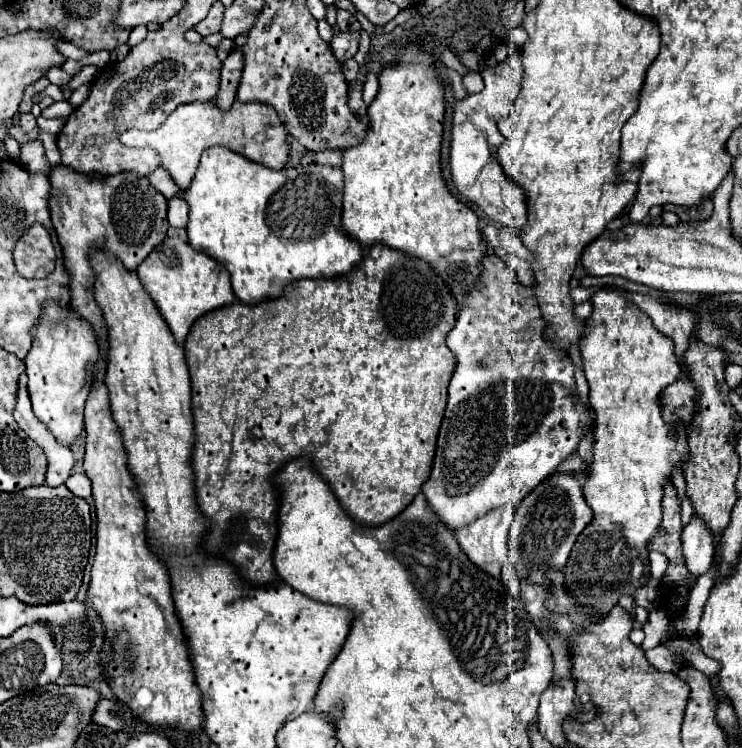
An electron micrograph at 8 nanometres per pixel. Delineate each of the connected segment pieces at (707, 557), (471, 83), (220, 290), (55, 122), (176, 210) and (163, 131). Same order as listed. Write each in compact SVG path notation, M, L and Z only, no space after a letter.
M698 514L692 516L682 532L682 548L690 574L702 576L714 558L714 536Z
M470 72L470 74L466 74L466 76L464 76L464 86L466 86L466 90L468 90L470 94L480 92L480 90L484 88L484 82L482 82L480 72Z
M166 238L160 246L156 246L148 254L148 258L138 266L136 272L140 282L144 284L156 306L160 308L178 344L186 342L188 330L192 322L200 318L200 314L232 304L236 300L236 296L232 296L230 272L214 258L194 250L188 242L180 238Z
M40 116L38 126L40 126L40 130L48 130L52 134L58 134L64 126L64 120L62 118L44 118L44 116Z
M172 196L168 202L168 222L170 226L184 228L188 222L188 204L182 196Z
M214 100L208 102L192 102L184 104L174 110L174 114L168 116L168 120L154 132L146 130L126 130L120 136L120 142L126 146L152 146L158 150L162 158L162 166L172 174L174 182L184 192L200 164L200 154L210 146L226 146L250 160L256 160L258 164L264 164L268 168L284 168L290 154L288 144L288 130L280 122L276 110L270 104L262 102L234 102L230 110L220 110Z

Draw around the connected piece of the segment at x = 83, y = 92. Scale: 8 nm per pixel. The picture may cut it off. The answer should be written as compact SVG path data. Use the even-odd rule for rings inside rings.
M84 84L84 86L80 86L78 90L74 90L68 100L72 108L78 108L80 102L84 102L84 100L88 98L88 92L90 92L90 84Z

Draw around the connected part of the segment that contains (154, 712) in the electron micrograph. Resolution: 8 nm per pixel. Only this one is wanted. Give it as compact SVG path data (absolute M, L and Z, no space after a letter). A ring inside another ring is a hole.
M98 362L96 370L96 382L92 386L92 394L86 402L84 422L86 422L86 456L84 456L84 472L92 482L92 498L96 506L96 558L92 566L92 580L88 588L88 602L94 606L94 610L100 614L104 628L106 628L106 640L110 644L110 650L104 652L102 668L108 678L110 688L114 690L114 696L128 704L130 710L146 720L148 724L158 726L178 726L188 732L202 730L202 702L200 692L194 684L194 670L188 658L188 644L186 636L182 632L180 620L174 610L172 594L170 594L170 576L162 560L150 550L146 540L146 510L142 506L140 492L134 484L134 476L126 468L126 452L122 444L120 430L116 422L112 420L110 404L108 404L108 388L104 386L104 372L106 362ZM138 690L148 690L152 694L150 702L138 702L136 694Z

